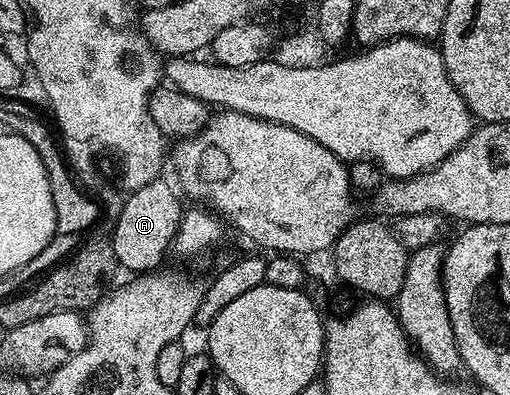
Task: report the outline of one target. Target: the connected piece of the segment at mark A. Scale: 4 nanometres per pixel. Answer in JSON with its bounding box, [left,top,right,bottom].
[110,180,184,272]

